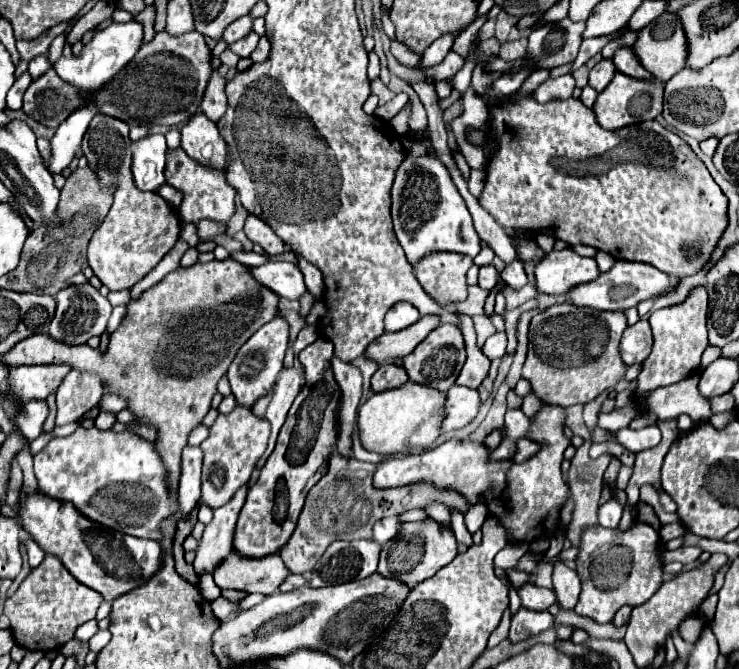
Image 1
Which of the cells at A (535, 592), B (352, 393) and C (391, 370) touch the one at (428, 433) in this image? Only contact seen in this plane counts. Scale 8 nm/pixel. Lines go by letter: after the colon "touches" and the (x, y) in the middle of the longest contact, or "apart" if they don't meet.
A: apart
B: touches (356, 416)
C: touches (392, 388)

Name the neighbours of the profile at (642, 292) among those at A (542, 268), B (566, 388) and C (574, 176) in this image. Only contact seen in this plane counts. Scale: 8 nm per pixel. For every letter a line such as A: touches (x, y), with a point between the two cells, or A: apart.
A: touches (580, 284)
B: touches (593, 307)
C: touches (650, 265)

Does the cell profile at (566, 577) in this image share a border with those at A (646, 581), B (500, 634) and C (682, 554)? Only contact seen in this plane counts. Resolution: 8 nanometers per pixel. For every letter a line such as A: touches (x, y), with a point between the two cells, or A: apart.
A: touches (581, 588)
B: apart
C: apart

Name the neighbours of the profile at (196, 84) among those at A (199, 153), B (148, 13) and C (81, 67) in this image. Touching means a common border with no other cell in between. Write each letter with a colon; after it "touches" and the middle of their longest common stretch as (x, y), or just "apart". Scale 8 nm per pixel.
A: touches (188, 120)
B: touches (151, 39)
C: touches (122, 69)

